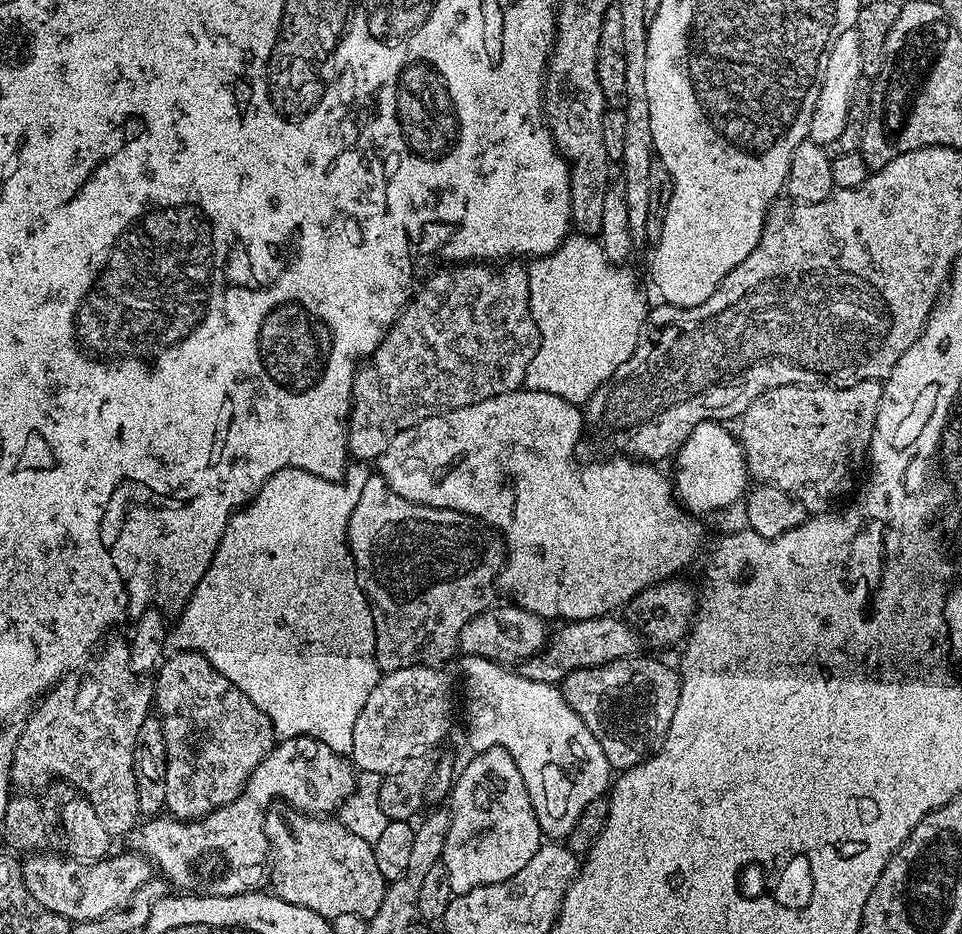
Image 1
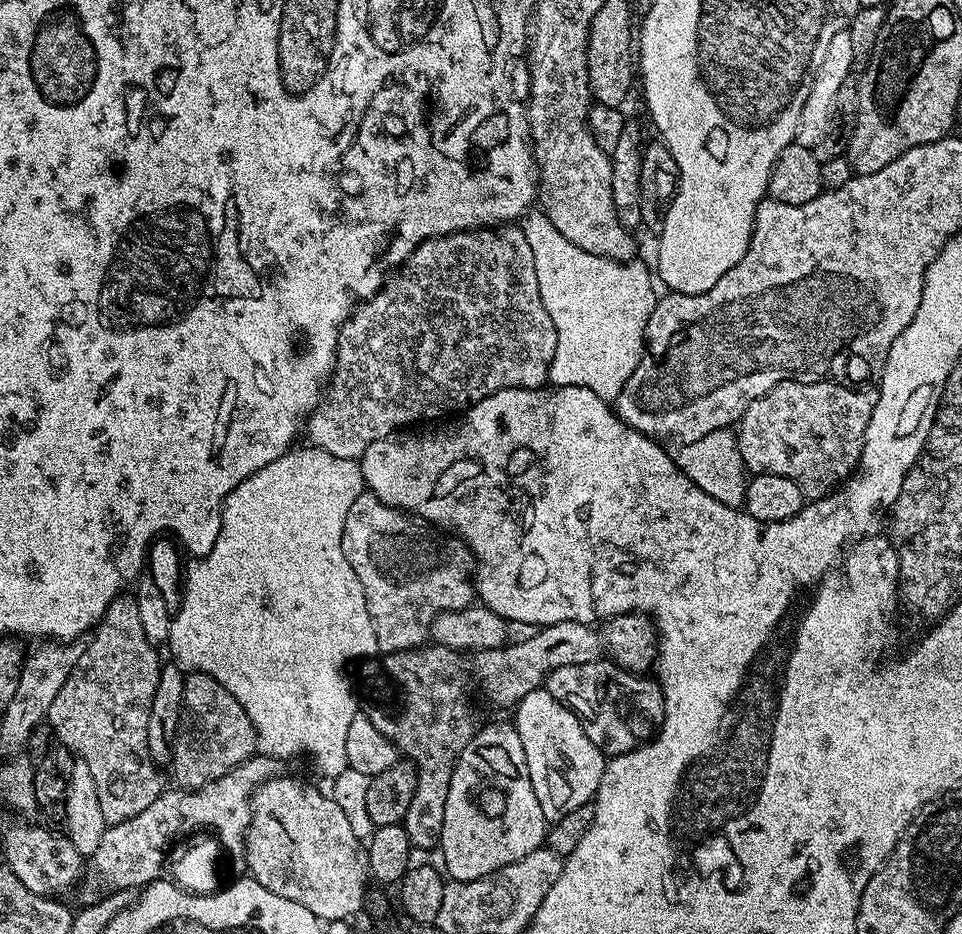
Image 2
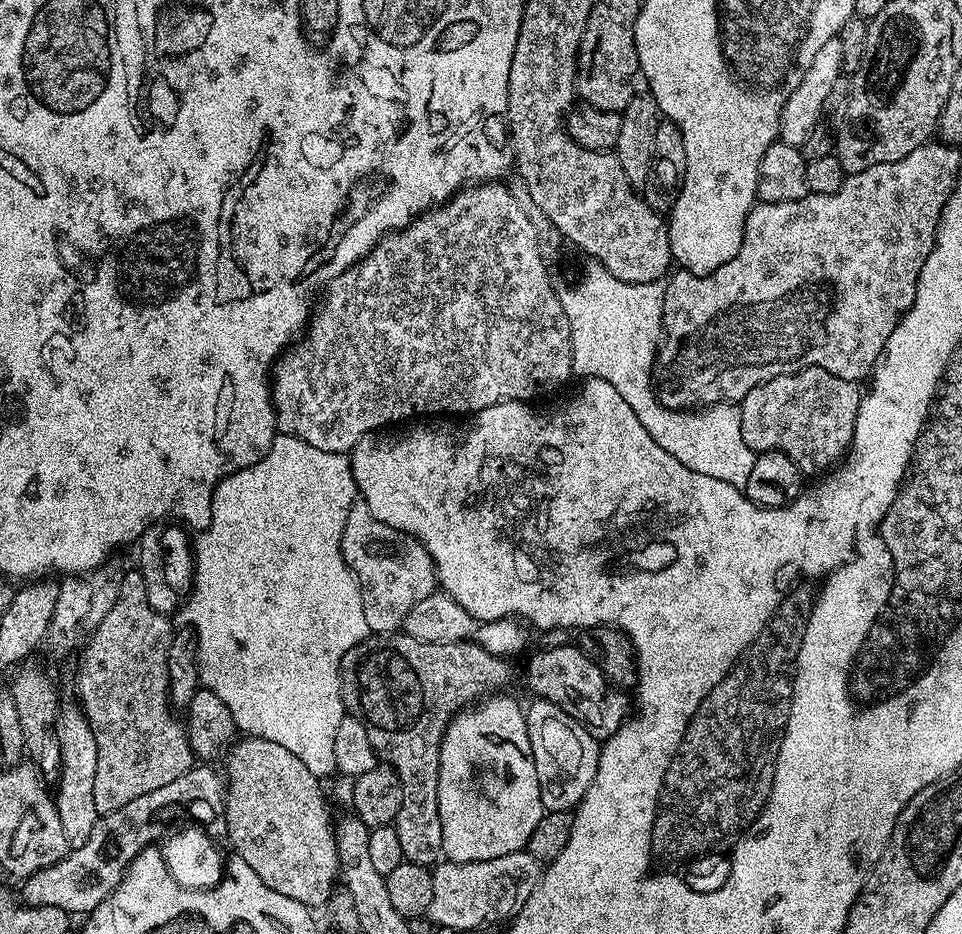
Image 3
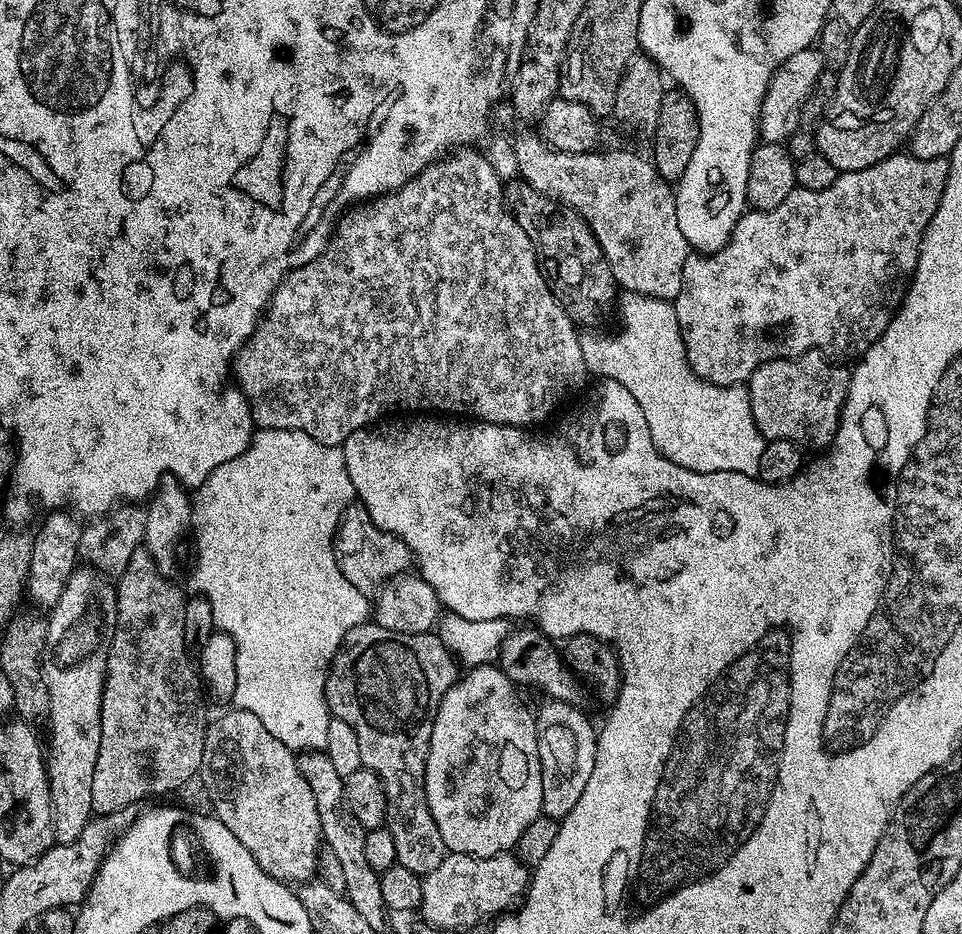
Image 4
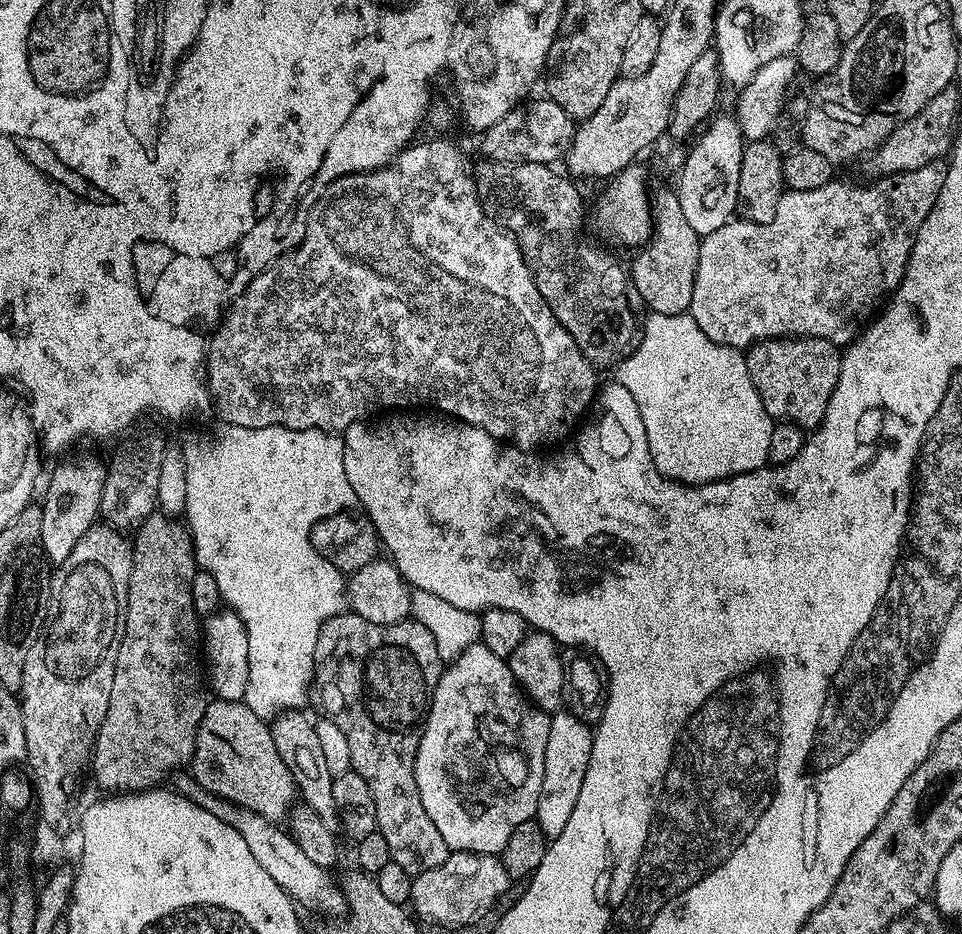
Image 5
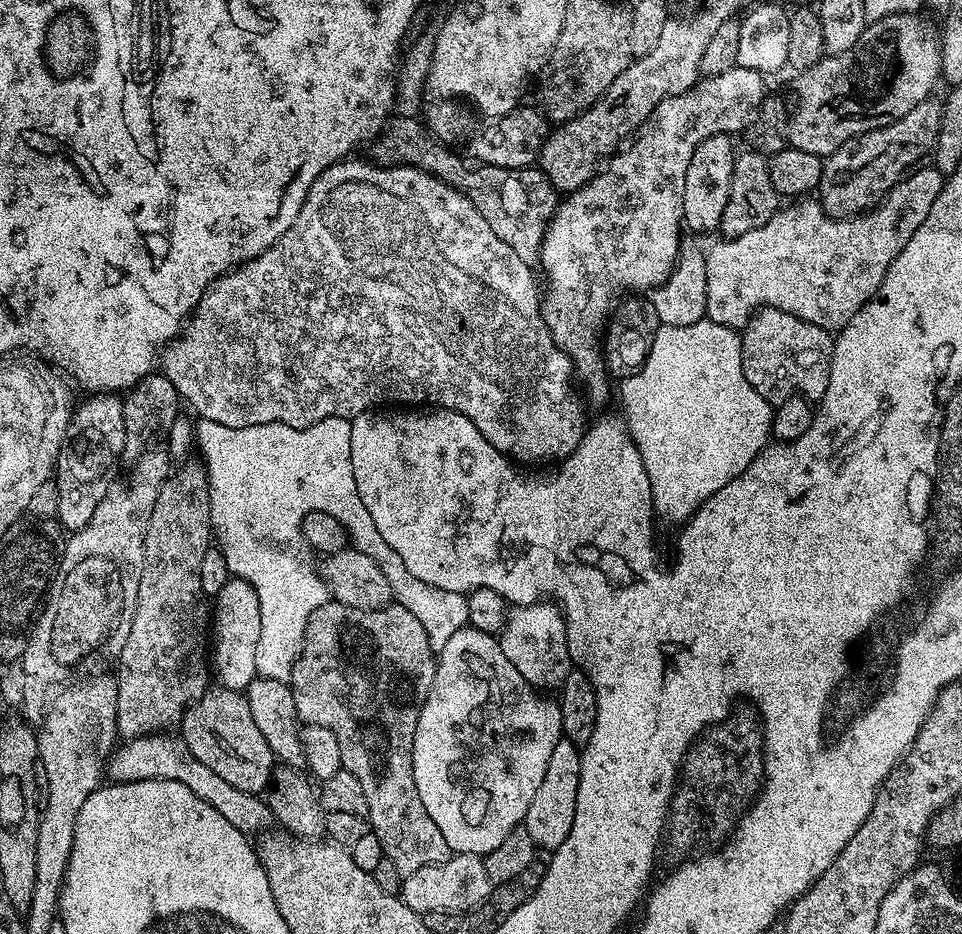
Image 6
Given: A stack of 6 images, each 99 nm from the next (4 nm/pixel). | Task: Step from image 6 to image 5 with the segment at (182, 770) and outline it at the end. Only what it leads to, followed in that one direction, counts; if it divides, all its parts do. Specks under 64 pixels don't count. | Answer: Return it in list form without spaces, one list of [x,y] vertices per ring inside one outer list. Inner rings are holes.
[[[177,773],[175,780],[174,786],[180,795],[192,800],[196,805],[202,806],[204,810],[209,810],[214,817],[222,819],[238,830],[245,839],[250,854],[257,859],[258,866],[262,867],[262,870],[265,870],[274,882],[282,886],[284,892],[292,897],[299,907],[304,906],[310,910],[317,910],[318,913],[328,916],[326,918],[340,918],[347,913],[348,902],[343,889],[337,883],[336,885],[331,884],[327,869],[315,865],[298,848],[291,833],[284,831],[275,821],[266,820],[261,815],[254,814],[253,811],[246,811],[228,800],[221,799],[220,796],[205,791],[189,773]]]

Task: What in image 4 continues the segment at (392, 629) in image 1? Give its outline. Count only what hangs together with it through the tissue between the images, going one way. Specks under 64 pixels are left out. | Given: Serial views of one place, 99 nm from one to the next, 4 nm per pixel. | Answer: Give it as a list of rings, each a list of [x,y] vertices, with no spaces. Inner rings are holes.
[[[359,502],[346,506],[346,510],[340,515],[334,547],[338,570],[342,570],[350,586],[365,594],[375,593],[385,582],[393,580],[396,576],[405,575],[414,564],[412,552],[406,546],[406,542],[374,526],[366,506]]]

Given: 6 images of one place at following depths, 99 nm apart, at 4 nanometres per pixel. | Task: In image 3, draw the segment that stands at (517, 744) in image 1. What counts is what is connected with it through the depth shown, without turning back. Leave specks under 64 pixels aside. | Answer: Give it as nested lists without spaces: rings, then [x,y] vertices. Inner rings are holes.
[[[536,698],[531,701],[532,705],[527,705],[526,715],[528,717],[528,737],[532,743],[532,757],[534,758],[534,766],[538,770],[538,786],[540,787],[540,797],[544,803],[545,809],[550,812],[567,812],[575,809],[576,805],[580,803],[580,799],[586,794],[586,790],[590,786],[590,782],[594,782],[594,774],[598,770],[598,758],[600,757],[601,745],[598,743],[596,737],[591,736],[583,726],[574,719],[570,714],[563,712],[558,706],[554,706],[550,702]]]

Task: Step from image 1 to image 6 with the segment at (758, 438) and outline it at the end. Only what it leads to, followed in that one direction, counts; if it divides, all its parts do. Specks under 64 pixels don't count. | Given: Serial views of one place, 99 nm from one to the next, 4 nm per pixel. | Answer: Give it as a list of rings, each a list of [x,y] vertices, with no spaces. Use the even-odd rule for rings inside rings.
[[[777,307],[757,308],[740,332],[743,374],[754,390],[773,406],[794,395],[816,402],[829,385],[834,344],[835,337],[827,328]]]

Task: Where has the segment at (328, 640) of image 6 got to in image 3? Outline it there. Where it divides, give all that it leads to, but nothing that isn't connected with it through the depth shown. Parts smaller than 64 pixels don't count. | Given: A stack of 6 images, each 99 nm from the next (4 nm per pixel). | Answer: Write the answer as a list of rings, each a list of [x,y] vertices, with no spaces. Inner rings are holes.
[[[372,634],[367,640],[362,641],[358,646],[354,646],[342,658],[340,667],[340,689],[347,715],[358,718],[362,726],[366,726],[366,735],[370,737],[370,746],[374,746],[377,757],[383,763],[389,764],[396,771],[398,778],[402,782],[402,806],[398,809],[398,814],[394,821],[396,837],[402,846],[402,854],[405,861],[410,864],[423,864],[432,866],[441,859],[442,856],[442,822],[438,818],[438,762],[440,761],[440,747],[442,738],[446,734],[448,724],[452,717],[458,712],[465,711],[473,702],[487,697],[489,694],[499,693],[508,684],[512,672],[508,669],[509,661],[500,656],[487,653],[483,646],[472,640],[463,640],[453,644],[431,644],[430,642],[418,642],[418,638],[410,638],[403,634]]]

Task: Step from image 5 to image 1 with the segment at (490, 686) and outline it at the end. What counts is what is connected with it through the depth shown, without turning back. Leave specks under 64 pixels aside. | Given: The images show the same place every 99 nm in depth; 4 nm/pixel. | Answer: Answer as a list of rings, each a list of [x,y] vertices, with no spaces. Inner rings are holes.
[[[485,748],[473,756],[476,757],[461,772],[459,769],[452,785],[452,808],[450,807],[446,846],[442,857],[446,874],[450,874],[450,890],[458,896],[478,886],[490,886],[494,882],[506,882],[506,878],[514,878],[514,874],[518,874],[518,870],[522,870],[526,862],[530,862],[542,843],[538,818],[534,814],[526,782],[522,782],[522,774],[518,774],[518,766],[514,766],[514,758],[510,758],[504,748]]]

